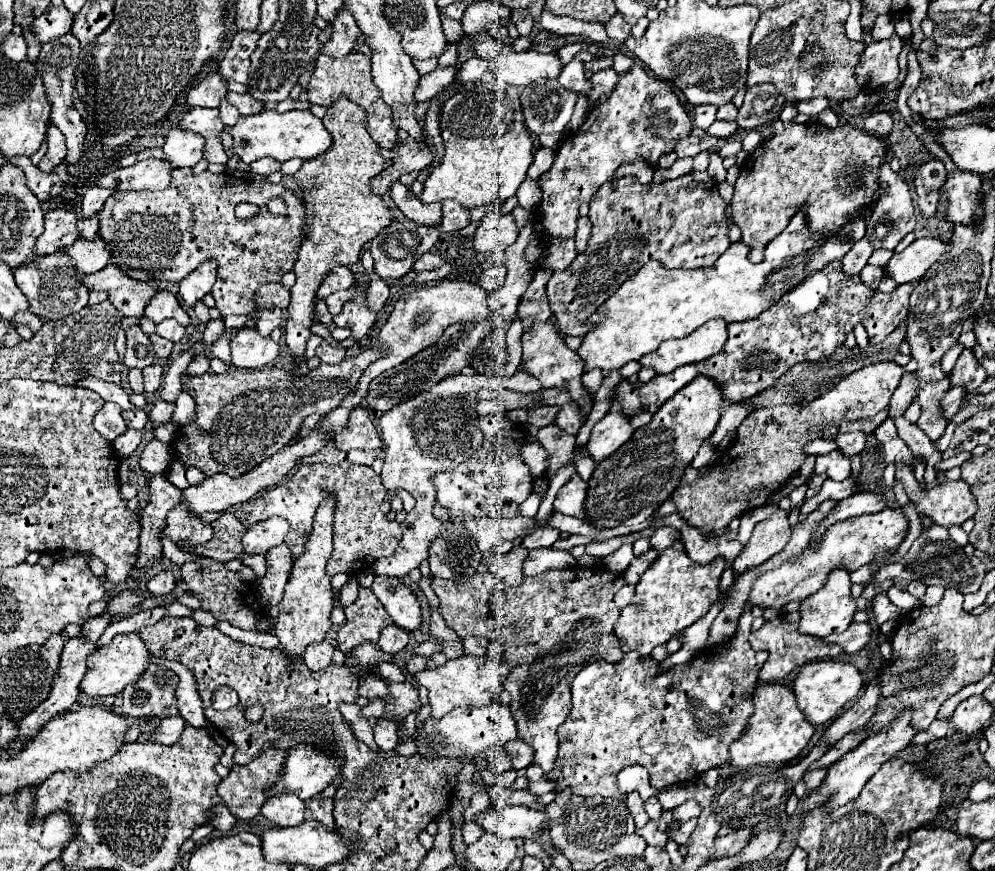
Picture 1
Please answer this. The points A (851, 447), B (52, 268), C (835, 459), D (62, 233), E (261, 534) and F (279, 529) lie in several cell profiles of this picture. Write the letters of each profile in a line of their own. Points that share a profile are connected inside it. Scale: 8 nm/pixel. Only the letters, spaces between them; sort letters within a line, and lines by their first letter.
A
B
C
D
E F

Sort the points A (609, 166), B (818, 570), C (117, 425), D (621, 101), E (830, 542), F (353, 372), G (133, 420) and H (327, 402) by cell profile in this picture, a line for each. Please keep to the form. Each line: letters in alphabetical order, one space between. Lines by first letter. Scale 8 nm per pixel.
A D
B E
C
F H
G

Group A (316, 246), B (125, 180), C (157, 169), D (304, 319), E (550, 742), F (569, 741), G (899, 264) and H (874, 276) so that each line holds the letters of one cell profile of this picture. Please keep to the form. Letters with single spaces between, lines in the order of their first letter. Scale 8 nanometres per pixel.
A D
B C
E
F
G
H

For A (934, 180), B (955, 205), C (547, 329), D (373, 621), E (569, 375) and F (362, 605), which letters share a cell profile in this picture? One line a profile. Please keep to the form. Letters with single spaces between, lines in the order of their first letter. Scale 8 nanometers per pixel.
A
B
C E
D F

